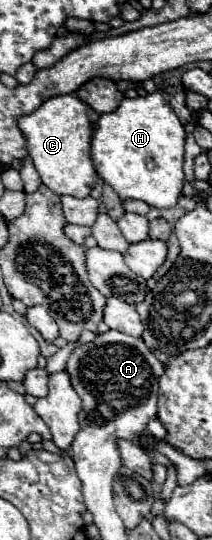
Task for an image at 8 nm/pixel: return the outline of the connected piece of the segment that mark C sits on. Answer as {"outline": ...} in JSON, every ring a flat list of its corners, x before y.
{"outline":[[57,95,43,101,33,113,19,119,19,129,27,139,27,149,31,163,35,165,43,185,47,185,57,195,87,197,91,187,99,181,97,171,91,163,91,123,87,115,87,105,69,95]]}

